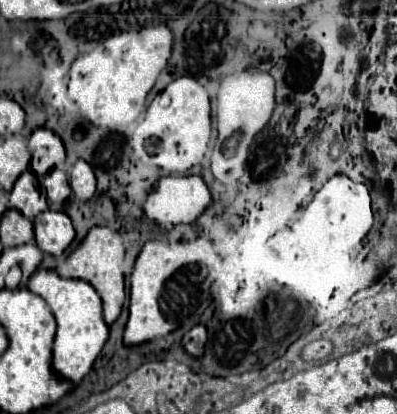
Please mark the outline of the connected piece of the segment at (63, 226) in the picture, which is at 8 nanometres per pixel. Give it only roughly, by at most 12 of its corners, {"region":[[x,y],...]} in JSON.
{"region":[[65,212],[35,218],[35,242],[59,256],[75,230]]}

